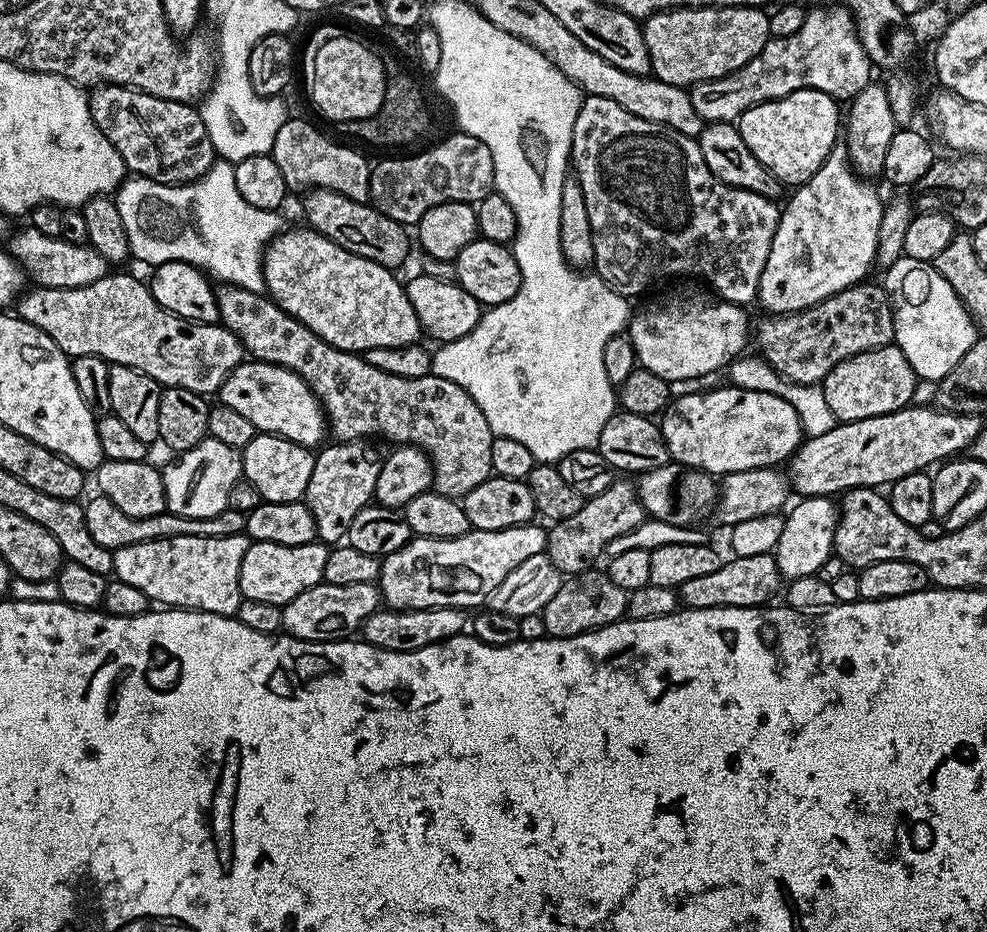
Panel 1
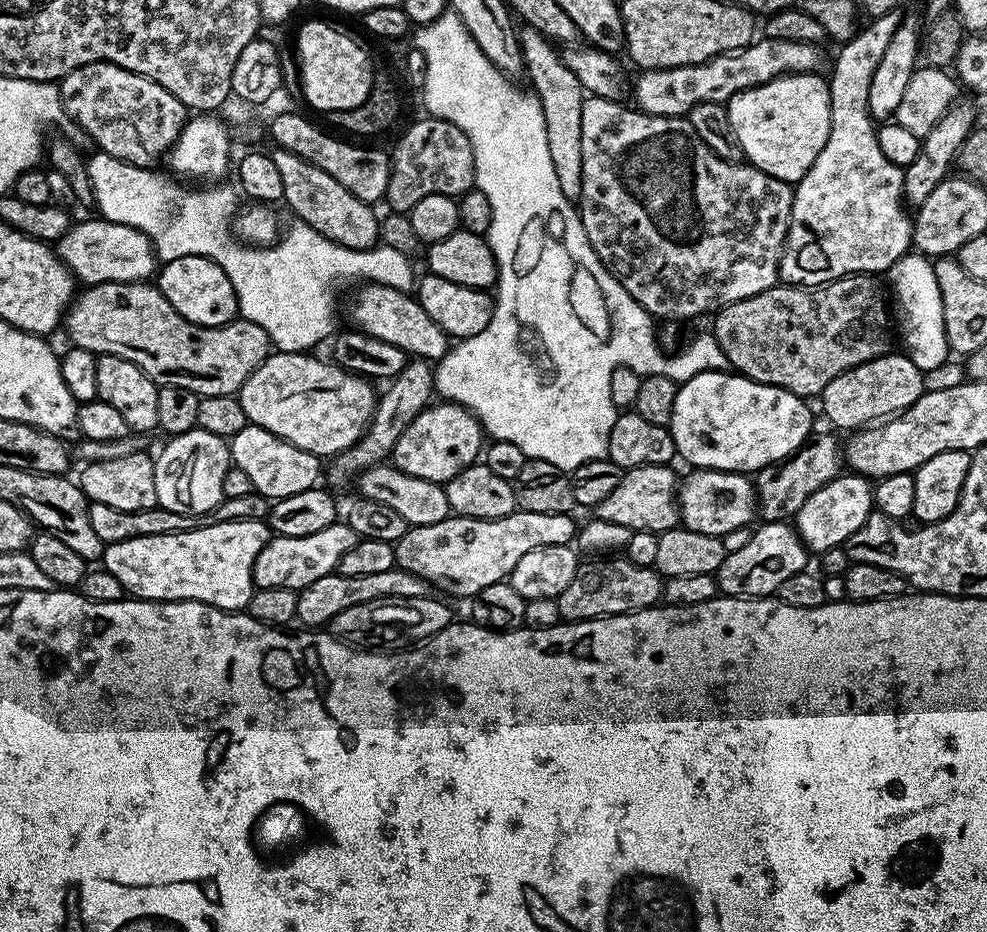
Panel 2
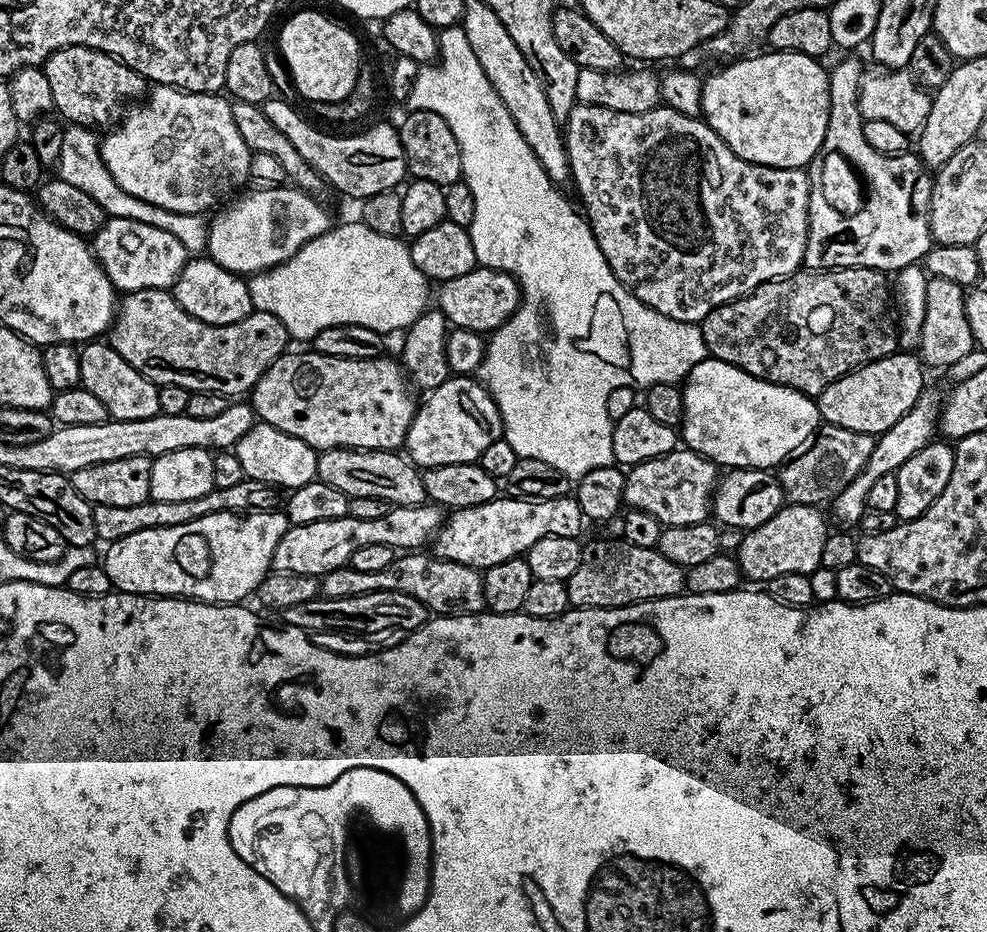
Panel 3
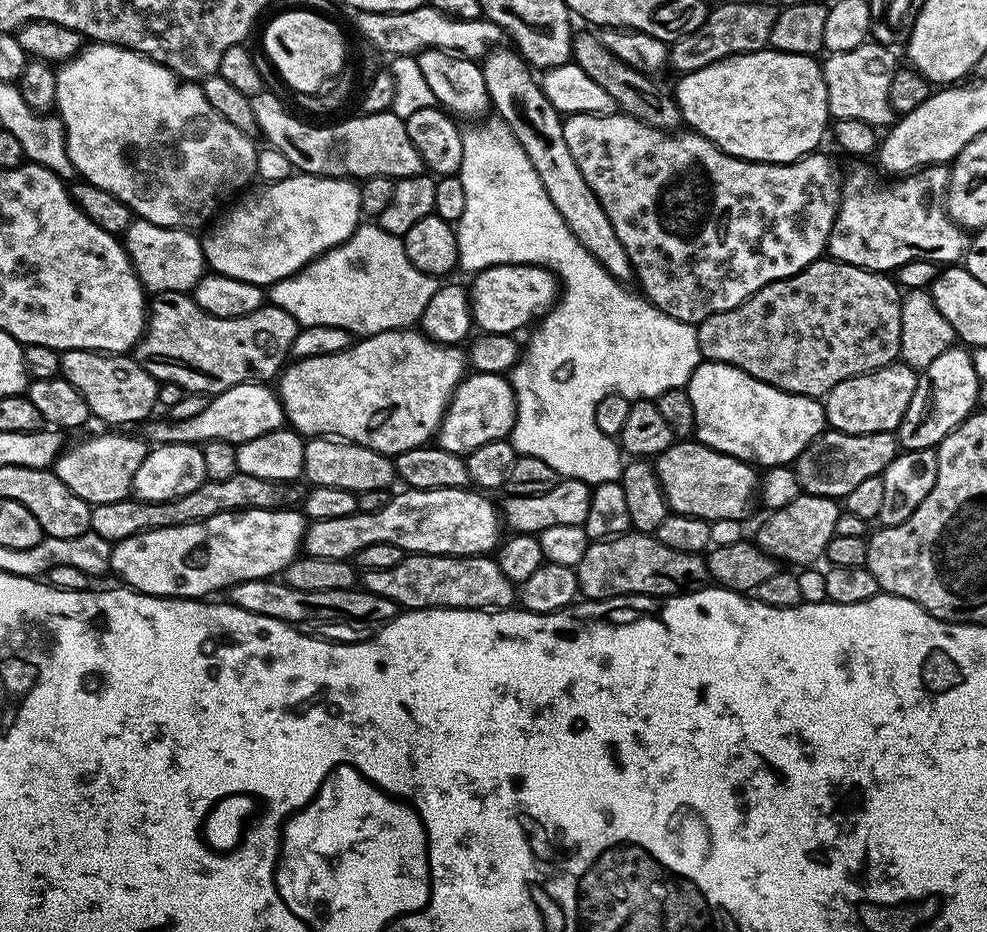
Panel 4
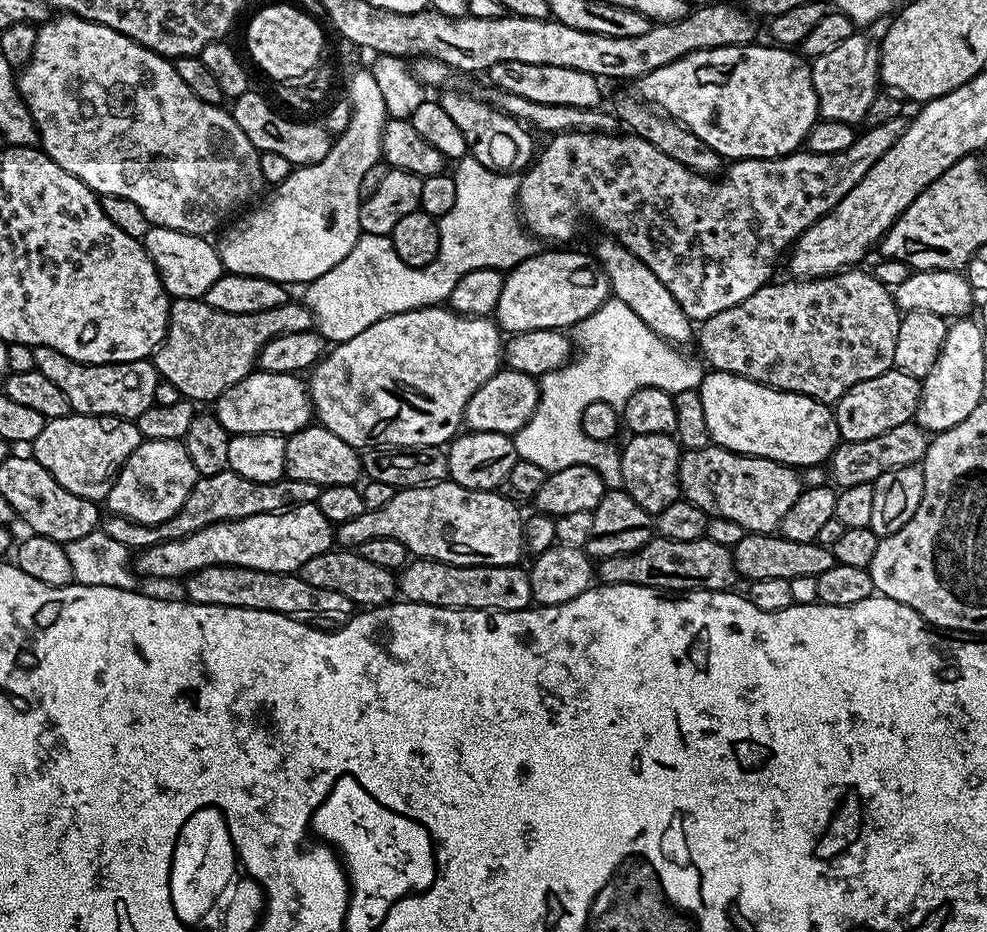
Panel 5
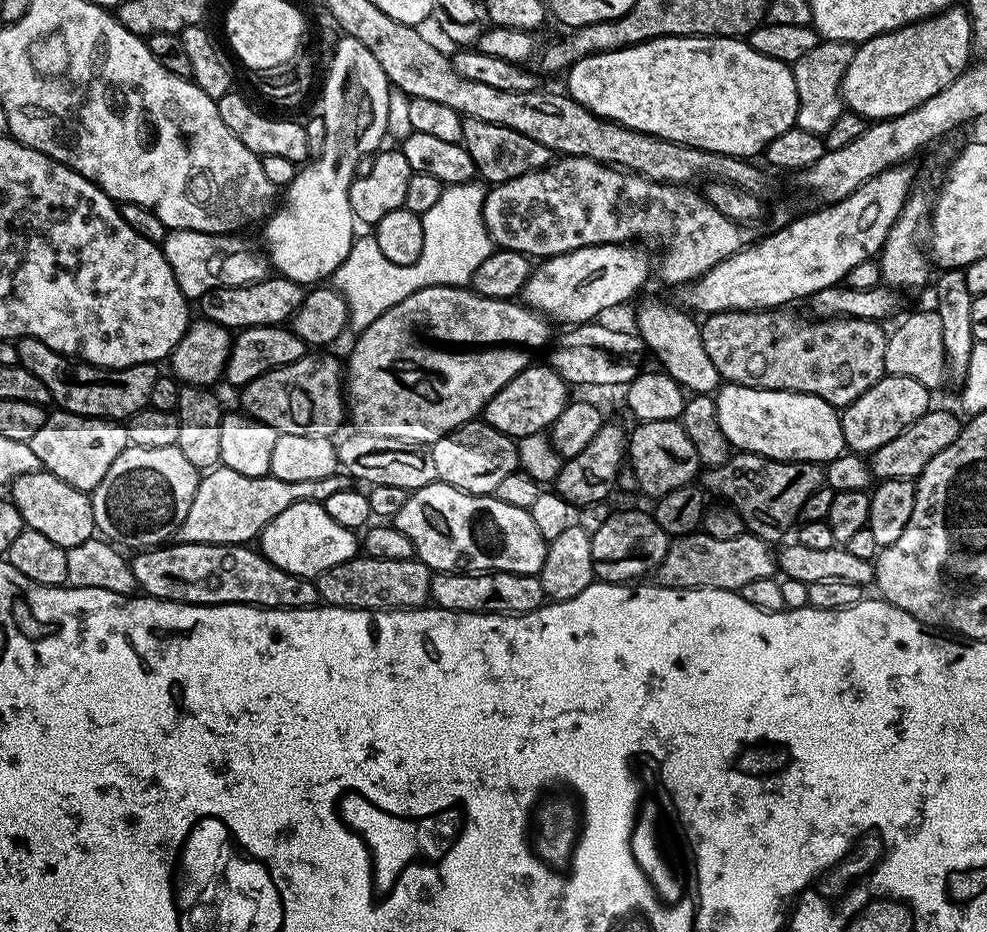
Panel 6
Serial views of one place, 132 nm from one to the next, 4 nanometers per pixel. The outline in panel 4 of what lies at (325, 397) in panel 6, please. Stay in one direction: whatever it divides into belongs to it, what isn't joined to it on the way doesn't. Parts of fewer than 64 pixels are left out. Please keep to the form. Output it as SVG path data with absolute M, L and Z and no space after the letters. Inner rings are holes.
M249 382L230 386L230 390L215 393L209 399L206 410L194 414L194 418L174 420L153 419L147 425L147 439L157 444L195 444L203 446L211 440L221 440L231 444L245 444L250 438L258 438L258 434L270 434L274 430L285 427L284 407L277 389L264 382ZM156 420L156 421L155 421ZM153 423L153 424L152 424ZM152 424L152 425L151 425Z

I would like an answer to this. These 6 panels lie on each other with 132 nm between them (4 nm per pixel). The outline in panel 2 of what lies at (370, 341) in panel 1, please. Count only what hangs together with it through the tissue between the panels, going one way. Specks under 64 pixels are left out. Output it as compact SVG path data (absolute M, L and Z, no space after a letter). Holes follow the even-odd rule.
M364 282L355 289L356 301L349 306L348 312L357 329L367 336L378 338L382 342L390 342L390 346L398 346L408 353L409 357L429 362L437 362L448 352L450 337L422 310L420 301L407 291L391 288L385 284Z

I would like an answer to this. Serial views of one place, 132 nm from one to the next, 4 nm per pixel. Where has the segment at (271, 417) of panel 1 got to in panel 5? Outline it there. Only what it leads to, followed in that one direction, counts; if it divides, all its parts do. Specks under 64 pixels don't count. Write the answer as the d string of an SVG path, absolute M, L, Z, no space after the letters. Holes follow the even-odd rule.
M447 306L415 308L382 318L378 322L374 322L374 326L366 326L366 330L362 330L362 334L335 345L327 355L318 361L316 367L311 369L312 380L307 381L308 395L312 397L312 411L319 427L330 430L330 434L338 434L338 438L342 438L342 442L346 442L351 448L357 450L366 448L435 448L447 445L461 431L464 424L466 402L470 402L474 390L478 390L478 386L482 386L482 382L489 380L495 372L501 371L501 368L502 332L495 319L483 316L459 316L457 312Z

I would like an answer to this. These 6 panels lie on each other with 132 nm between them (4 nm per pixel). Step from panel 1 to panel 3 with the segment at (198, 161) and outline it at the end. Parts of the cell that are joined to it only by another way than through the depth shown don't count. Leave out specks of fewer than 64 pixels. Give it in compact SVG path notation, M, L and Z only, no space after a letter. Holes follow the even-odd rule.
M66 46L62 50L54 50L54 54L50 54L50 58L46 58L42 67L46 74L46 82L50 82L53 109L57 113L60 111L59 115L68 124L80 124L83 128L95 129L96 124L115 125L125 111L124 100L133 99L132 101L135 101L137 99L135 96L146 87L144 77L138 75L134 70L130 70L130 66L126 66L115 56L86 46Z

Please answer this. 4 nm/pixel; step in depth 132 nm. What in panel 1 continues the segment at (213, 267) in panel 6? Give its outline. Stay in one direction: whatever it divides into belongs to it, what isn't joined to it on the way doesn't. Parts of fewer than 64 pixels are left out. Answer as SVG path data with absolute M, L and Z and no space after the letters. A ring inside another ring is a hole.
M25 226L17 227L6 241L6 250L16 259L16 263L24 269L29 277L36 279L35 283L42 288L77 288L78 286L90 286L90 282L98 282L98 278L109 275L110 265L98 250L92 248L87 243L71 244L66 240L61 240L59 236L42 234L38 229Z

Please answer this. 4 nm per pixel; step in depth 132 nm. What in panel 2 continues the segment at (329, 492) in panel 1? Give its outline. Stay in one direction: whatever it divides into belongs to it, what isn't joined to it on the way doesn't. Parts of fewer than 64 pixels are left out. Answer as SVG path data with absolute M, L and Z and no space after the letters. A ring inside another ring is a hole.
M419 358L409 359L408 365L393 376L388 388L379 397L375 412L372 413L372 423L368 425L368 431L360 437L358 443L350 446L345 452L340 453L331 461L332 469L327 469L326 476L329 476L336 484L344 484L348 479L359 477L360 473L375 464L383 464L389 459L406 426L414 422L418 413L429 407L434 396L434 375L432 376L433 365L429 361Z

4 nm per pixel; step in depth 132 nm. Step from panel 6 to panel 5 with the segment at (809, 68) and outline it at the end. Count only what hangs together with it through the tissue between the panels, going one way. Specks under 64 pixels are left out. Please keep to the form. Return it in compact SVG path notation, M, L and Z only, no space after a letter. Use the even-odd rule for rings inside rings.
M853 34L846 42L815 57L811 61L814 94L820 107L820 116L826 120L837 120L859 125L859 120L872 108L876 100L876 88L882 71L882 48L868 36Z

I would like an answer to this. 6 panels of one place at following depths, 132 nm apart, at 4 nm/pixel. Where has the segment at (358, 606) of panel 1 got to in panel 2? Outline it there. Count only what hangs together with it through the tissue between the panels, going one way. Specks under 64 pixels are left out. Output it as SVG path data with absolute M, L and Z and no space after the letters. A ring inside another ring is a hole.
M397 567L379 574L361 574L351 578L346 578L346 574L337 570L299 589L296 620L304 623L301 625L305 629L320 630L332 621L334 614L342 614L342 610L350 610L350 606L374 602L374 598L418 598L429 595L429 592L430 585L425 580Z

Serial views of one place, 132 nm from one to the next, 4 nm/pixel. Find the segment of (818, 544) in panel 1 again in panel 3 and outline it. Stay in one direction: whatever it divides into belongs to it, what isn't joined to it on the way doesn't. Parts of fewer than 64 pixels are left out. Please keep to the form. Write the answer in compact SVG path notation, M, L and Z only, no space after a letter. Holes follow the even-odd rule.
M925 390L920 393L918 402L914 402L914 406L910 406L910 410L906 414L902 414L902 418L898 418L898 422L894 422L894 426L890 426L890 430L876 436L874 454L870 454L870 462L866 462L866 466L858 474L858 478L854 478L854 482L850 482L850 486L846 486L846 490L842 490L842 494L838 494L836 499L831 501L830 509L832 508L837 522L840 523L837 525L859 525L865 512L869 511L868 491L870 486L874 486L874 481L882 478L882 474L897 472L902 466L902 462L906 462L906 458L918 454L918 450L922 450L927 444L932 443L938 432L941 407L942 396L931 390Z

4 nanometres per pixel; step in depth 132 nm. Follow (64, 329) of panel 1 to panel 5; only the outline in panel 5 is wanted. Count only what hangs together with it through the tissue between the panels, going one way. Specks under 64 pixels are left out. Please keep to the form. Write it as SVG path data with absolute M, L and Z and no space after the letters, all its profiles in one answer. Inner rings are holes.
M173 299L168 305L168 332L164 341L154 353L156 371L161 377L174 386L178 386L181 397L193 402L200 400L215 401L231 384L237 384L241 378L257 367L262 346L282 334L306 332L313 327L312 311L303 302L289 302L274 310L258 310L254 314L226 314L222 310L214 310L205 304L203 299Z

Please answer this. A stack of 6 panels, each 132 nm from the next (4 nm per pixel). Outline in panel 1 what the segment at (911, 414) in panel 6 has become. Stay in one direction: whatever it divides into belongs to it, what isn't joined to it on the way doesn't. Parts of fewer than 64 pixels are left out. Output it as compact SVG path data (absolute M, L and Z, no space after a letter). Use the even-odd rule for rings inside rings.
M891 343L885 348L866 350L838 362L838 366L834 366L830 374L826 374L822 387L830 410L837 421L843 422L874 418L909 407L917 379L916 371L910 366L910 362L906 362L906 354L902 354L895 343Z

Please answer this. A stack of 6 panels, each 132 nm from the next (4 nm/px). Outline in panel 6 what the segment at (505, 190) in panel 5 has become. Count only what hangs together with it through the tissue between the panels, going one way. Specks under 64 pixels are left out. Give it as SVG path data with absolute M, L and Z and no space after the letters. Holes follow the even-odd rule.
M480 182L451 185L450 190L445 191L444 199L438 202L438 206L434 210L428 212L424 220L422 254L418 258L418 262L414 262L410 266L398 266L394 262L390 262L390 258L384 257L382 250L378 250L375 235L357 235L352 241L350 254L346 254L342 266L338 266L338 270L333 272L330 277L331 283L336 291L342 294L348 307L349 325L356 330L368 328L370 322L374 322L382 314L386 314L386 310L398 306L398 302L410 298L410 294L414 294L418 290L426 290L434 286L459 288L467 285L471 281L474 270L478 270L478 265L486 262L486 258L494 251L492 239L484 225L485 195L485 185Z

